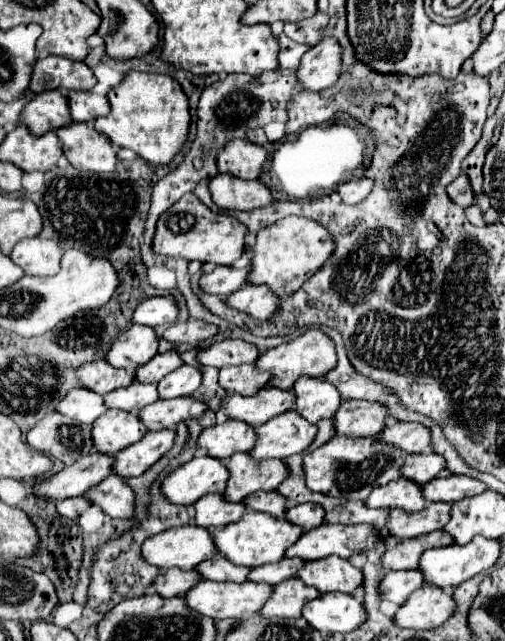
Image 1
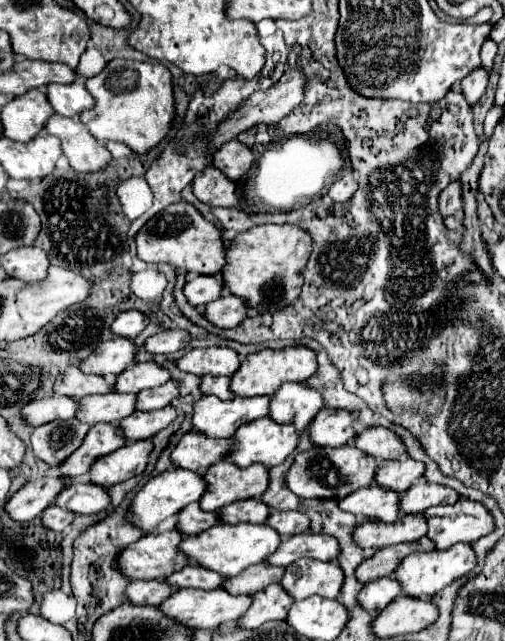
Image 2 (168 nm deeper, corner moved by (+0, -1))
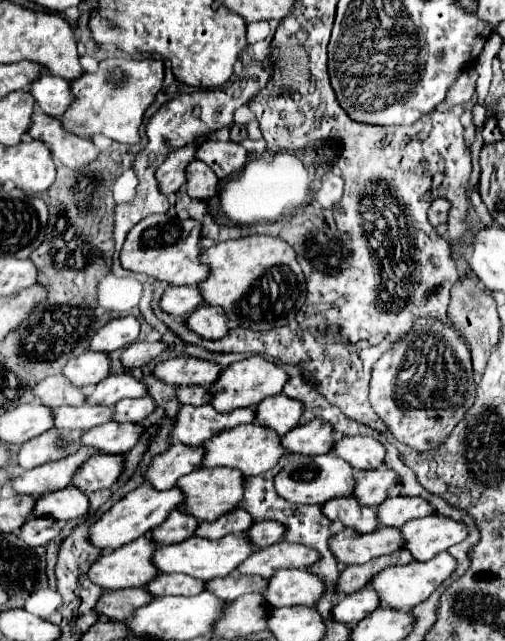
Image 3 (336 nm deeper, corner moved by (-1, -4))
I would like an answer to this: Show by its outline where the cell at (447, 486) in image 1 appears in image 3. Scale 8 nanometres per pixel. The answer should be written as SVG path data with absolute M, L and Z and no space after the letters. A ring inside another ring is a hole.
M396 495L396 497L386 499L386 503L380 505L378 519L380 519L382 525L402 527L406 521L416 519L416 517L426 517L432 511L434 511L434 507L422 497Z

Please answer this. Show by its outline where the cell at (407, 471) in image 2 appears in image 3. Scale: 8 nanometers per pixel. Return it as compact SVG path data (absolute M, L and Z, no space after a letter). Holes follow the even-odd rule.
M388 467L370 469L370 471L354 471L354 473L356 473L354 497L360 503L370 505L370 507L378 507L380 503L384 503L388 499L388 489L400 483L398 475Z

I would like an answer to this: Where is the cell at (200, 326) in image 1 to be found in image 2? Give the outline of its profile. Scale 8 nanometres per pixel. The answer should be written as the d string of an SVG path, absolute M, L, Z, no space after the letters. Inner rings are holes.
M163 330L145 340L145 350L149 354L173 354L189 344L191 336L185 330Z

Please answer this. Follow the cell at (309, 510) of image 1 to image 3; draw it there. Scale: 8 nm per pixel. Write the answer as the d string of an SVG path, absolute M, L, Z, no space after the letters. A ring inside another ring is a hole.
M256 521L248 529L248 533L250 533L250 539L254 539L254 545L258 549L264 549L282 541L286 535L286 527L278 521Z

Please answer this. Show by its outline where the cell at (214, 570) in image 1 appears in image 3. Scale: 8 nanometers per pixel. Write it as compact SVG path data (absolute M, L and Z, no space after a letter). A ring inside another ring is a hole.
M158 575L152 583L146 587L152 595L198 595L206 591L206 583L200 579L192 579L190 575Z

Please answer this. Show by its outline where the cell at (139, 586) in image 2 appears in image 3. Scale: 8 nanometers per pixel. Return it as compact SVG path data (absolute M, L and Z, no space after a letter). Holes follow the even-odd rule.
M118 589L118 591L104 591L102 601L98 601L98 613L106 619L126 621L130 615L134 615L140 607L150 603L154 595L150 595L146 589Z

